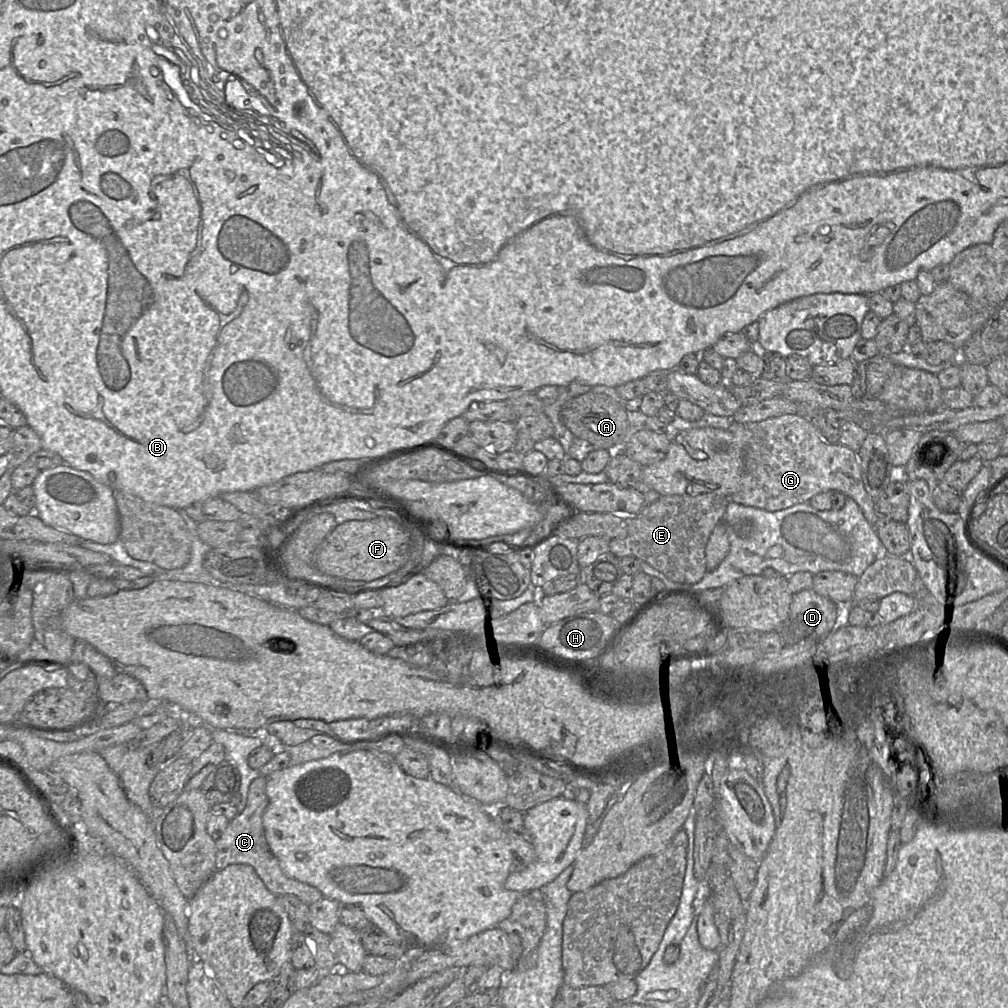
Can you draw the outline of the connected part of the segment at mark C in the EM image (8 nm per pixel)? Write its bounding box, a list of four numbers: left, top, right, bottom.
[215,776,323,905]

